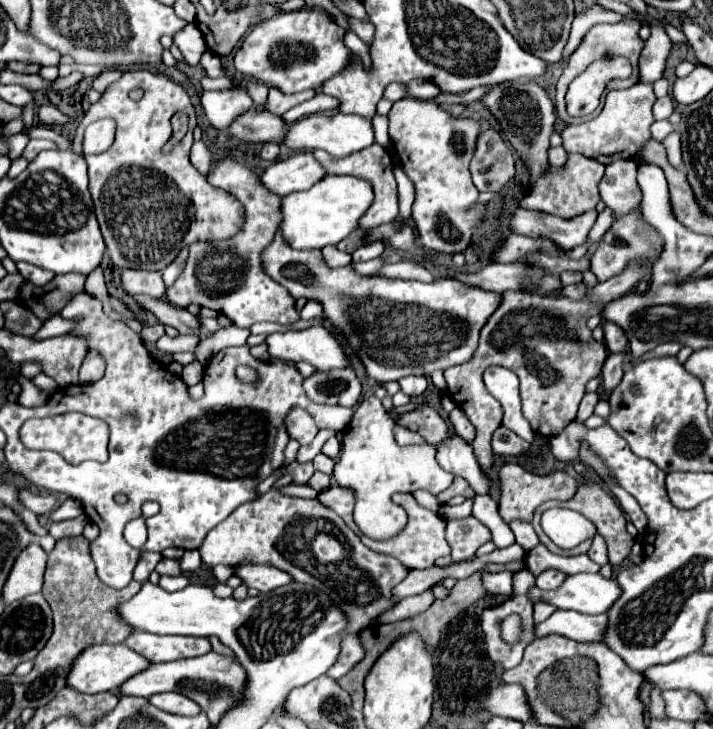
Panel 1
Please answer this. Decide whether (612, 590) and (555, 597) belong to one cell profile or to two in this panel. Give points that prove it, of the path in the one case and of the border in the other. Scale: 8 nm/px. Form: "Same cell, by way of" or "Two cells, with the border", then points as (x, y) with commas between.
Same cell, by way of (589, 599)

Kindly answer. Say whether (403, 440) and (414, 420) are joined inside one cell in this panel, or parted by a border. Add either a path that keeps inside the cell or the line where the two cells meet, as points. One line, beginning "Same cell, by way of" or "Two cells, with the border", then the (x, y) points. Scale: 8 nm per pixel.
Two cells, with the border (396, 423), (417, 433), (418, 436), (424, 437), (426, 442)

